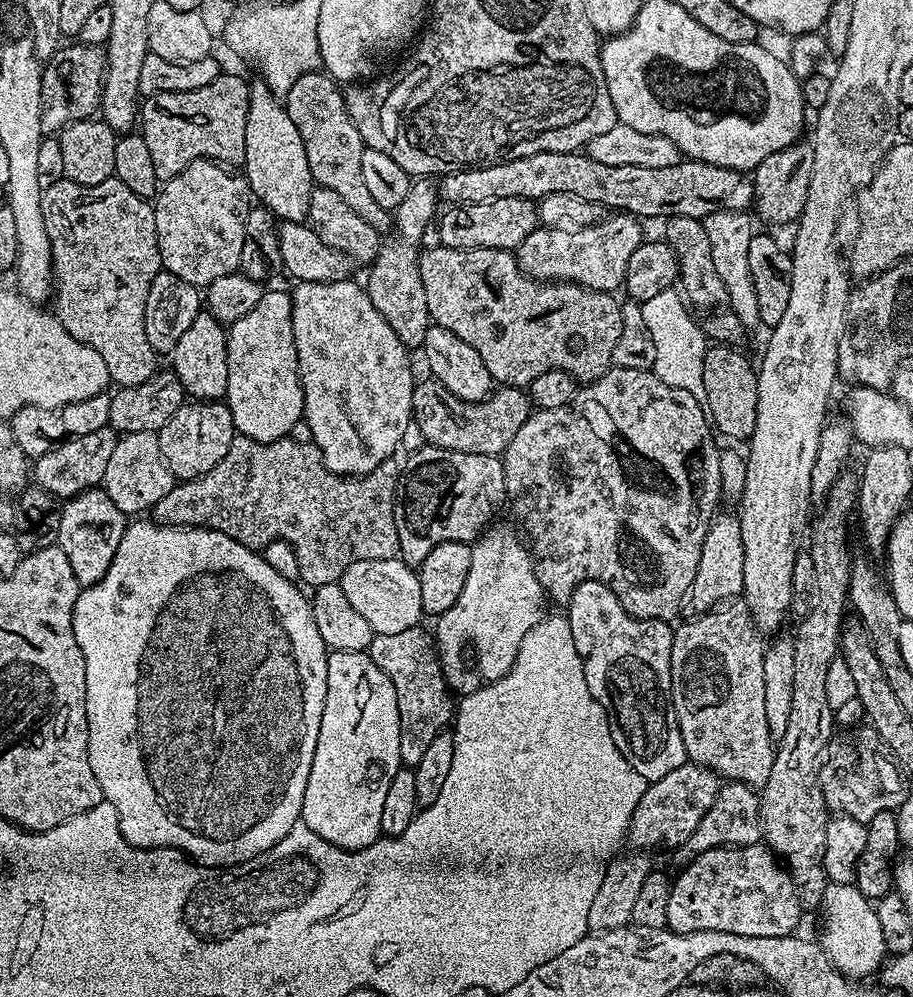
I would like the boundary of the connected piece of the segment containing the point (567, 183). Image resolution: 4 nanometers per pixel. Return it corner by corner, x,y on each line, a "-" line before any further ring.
583,151
543,152
526,158
503,160
485,168
462,168
441,175
438,196
449,205
481,204
498,198
522,198
539,202
550,194
570,194
620,214
644,216
685,216
695,220
715,212
742,212
751,209
754,193
751,179
738,170
682,158
674,166
602,166

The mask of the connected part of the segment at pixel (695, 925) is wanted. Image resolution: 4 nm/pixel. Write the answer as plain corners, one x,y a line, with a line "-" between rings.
763,843
733,848
721,846
706,850
687,861
684,872
671,881
666,906
667,927
673,932
698,932
700,930
726,930
730,934
791,936
800,924
802,901
796,893
792,875
782,866
775,852

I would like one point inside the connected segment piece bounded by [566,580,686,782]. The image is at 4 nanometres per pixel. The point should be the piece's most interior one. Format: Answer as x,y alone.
626,661

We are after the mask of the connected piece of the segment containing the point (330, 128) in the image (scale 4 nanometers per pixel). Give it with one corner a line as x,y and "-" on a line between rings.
323,70
307,72
298,78
298,82
294,82
282,103
288,109
290,122
294,122
294,126
298,126
298,134
302,134
302,142
306,146
306,162
310,162
313,181
319,187
334,190
334,194
340,195
342,202
346,202
346,206
350,206
358,218
370,222
370,226
374,226
377,232
387,233
393,227
394,220
389,209
374,202
366,181
362,178
364,140
346,110
341,85

